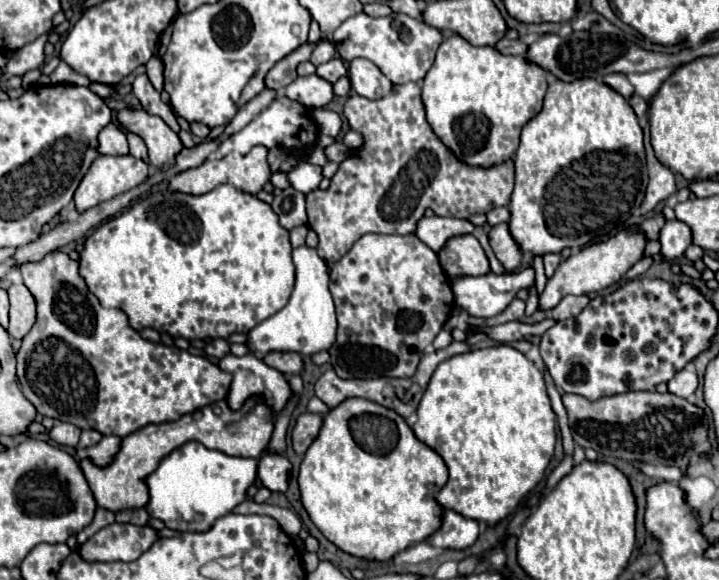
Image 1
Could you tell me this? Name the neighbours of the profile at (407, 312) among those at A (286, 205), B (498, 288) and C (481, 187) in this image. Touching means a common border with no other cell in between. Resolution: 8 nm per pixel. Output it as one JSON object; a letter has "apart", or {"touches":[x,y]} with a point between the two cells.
{"A":"apart","B":{"touches":[451,292]},"C":{"touches":[369,233]}}

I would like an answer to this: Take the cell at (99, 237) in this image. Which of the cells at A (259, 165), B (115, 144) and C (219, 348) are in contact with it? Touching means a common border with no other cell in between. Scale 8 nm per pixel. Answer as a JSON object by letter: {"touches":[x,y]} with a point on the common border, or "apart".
{"A":{"touches":[213,189]},"B":"apart","C":{"touches":[218,337]}}

